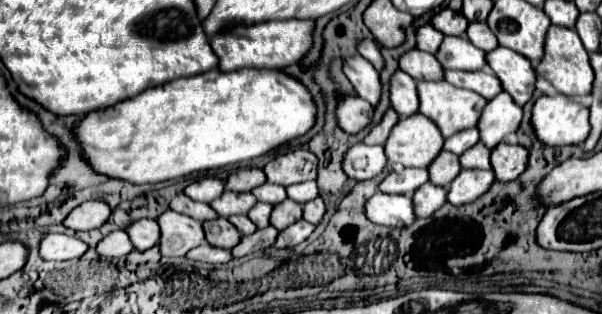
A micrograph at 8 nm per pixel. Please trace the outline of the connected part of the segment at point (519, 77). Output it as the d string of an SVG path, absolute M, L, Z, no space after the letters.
M498 47L486 53L486 65L496 73L502 89L508 91L518 105L524 105L532 97L536 73L524 55L518 55L506 47Z

